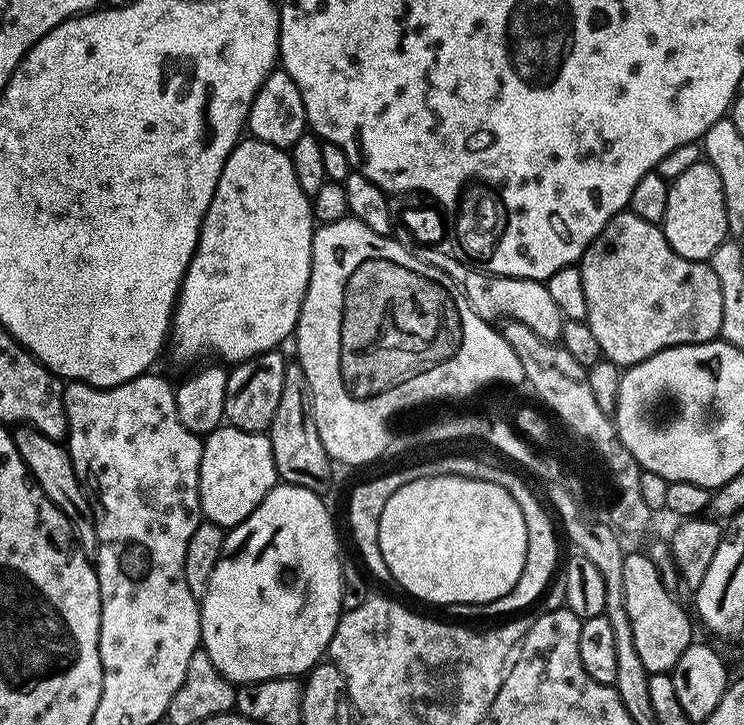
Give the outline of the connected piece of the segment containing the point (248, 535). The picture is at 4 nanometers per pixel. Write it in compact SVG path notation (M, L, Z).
M277 482L249 516L224 537L220 561L200 605L203 655L236 686L307 673L321 663L342 615L342 558L336 524L320 492Z

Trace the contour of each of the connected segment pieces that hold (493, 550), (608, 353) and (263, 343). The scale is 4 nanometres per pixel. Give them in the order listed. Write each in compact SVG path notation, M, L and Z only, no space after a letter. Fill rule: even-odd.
M425 476L406 482L386 502L378 522L378 546L392 580L428 604L489 604L515 586L526 562L526 518L502 486L461 476Z
M631 210L619 212L594 238L578 261L582 290L586 290L586 323L598 338L603 359L613 360L621 369L650 358L667 348L683 344L704 344L721 335L722 287L708 262L682 258L666 242L660 224L646 222Z
M255 138L241 139L234 151L226 158L226 166L222 170L222 178L218 178L218 186L214 190L214 198L206 210L204 221L200 227L200 237L196 243L196 253L192 256L190 266L184 275L184 281L180 287L180 294L176 298L176 307L172 309L170 352L172 348L173 358L180 364L188 364L195 356L204 356L207 352L213 352L216 355L213 357L235 366L263 352L279 349L281 347L280 343L287 336L289 339L296 331L296 323L300 317L302 302L304 301L304 295L310 282L313 231L312 201L302 190L302 186L298 186L298 178L294 175L291 155L283 148L275 148Z

